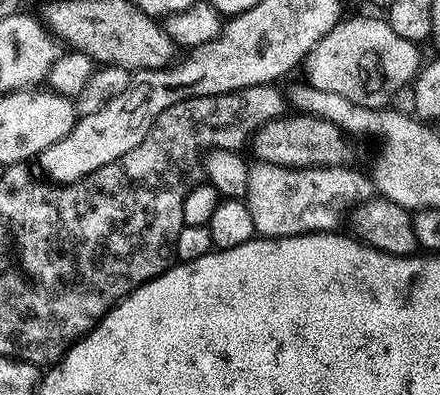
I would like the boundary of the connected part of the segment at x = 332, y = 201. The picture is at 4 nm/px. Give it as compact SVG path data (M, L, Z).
M259 162L251 166L246 204L253 216L255 233L260 238L292 238L298 234L338 231L343 217L364 202L376 197L374 181L356 168L310 166L294 170Z

